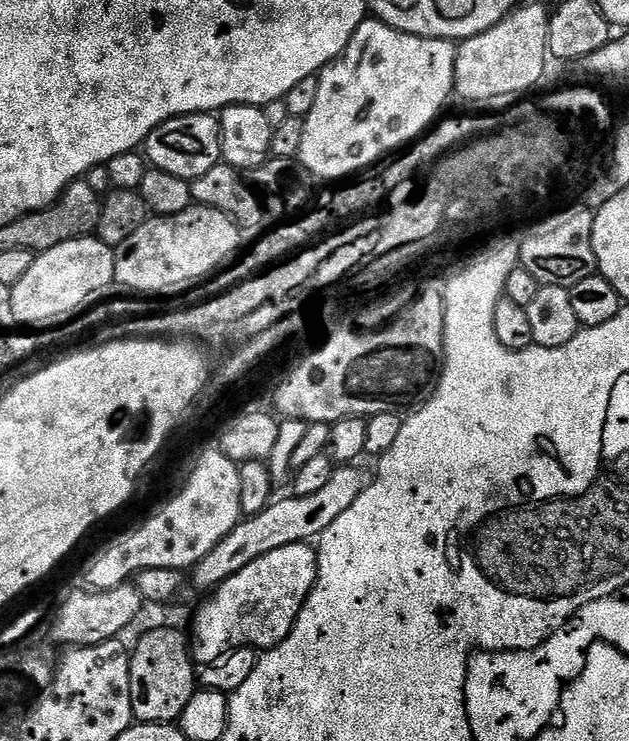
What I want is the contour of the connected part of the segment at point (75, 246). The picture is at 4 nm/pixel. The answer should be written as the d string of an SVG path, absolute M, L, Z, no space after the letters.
M95 235L62 242L62 246L54 246L54 250L39 253L34 266L30 266L30 271L10 290L13 314L25 320L28 326L52 326L83 313L101 299L100 292L113 287L115 261L115 251Z

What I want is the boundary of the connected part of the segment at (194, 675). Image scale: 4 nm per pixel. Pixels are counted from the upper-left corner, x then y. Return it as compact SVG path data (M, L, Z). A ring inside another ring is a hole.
M152 628L130 652L130 702L133 717L142 724L176 724L186 702L198 690L198 664L188 653L188 640L176 628Z

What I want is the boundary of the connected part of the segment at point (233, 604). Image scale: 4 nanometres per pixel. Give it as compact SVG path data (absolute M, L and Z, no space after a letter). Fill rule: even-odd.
M307 543L282 546L278 550L270 550L270 554L262 554L250 566L238 570L228 581L215 589L216 604L220 608L212 608L208 616L200 612L196 616L196 636L200 640L212 640L212 644L204 644L200 652L209 661L220 656L229 656L233 650L232 636L241 632L249 636L255 647L260 650L277 648L290 634L306 598L316 585L317 549Z

